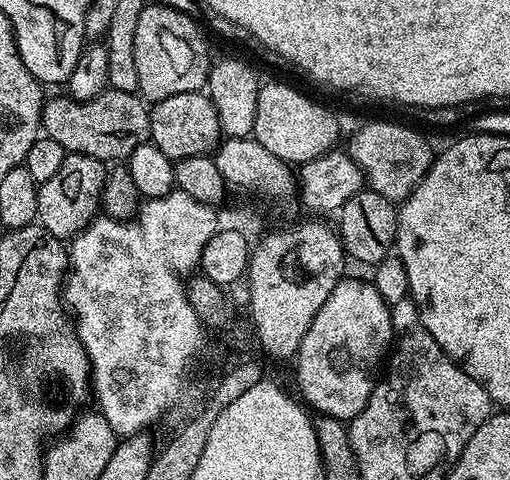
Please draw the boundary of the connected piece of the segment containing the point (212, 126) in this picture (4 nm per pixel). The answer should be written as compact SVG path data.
M204 91L175 94L171 98L156 101L149 108L150 134L149 140L167 158L174 162L192 156L207 156L216 153L217 145L223 139L219 126L219 114Z

